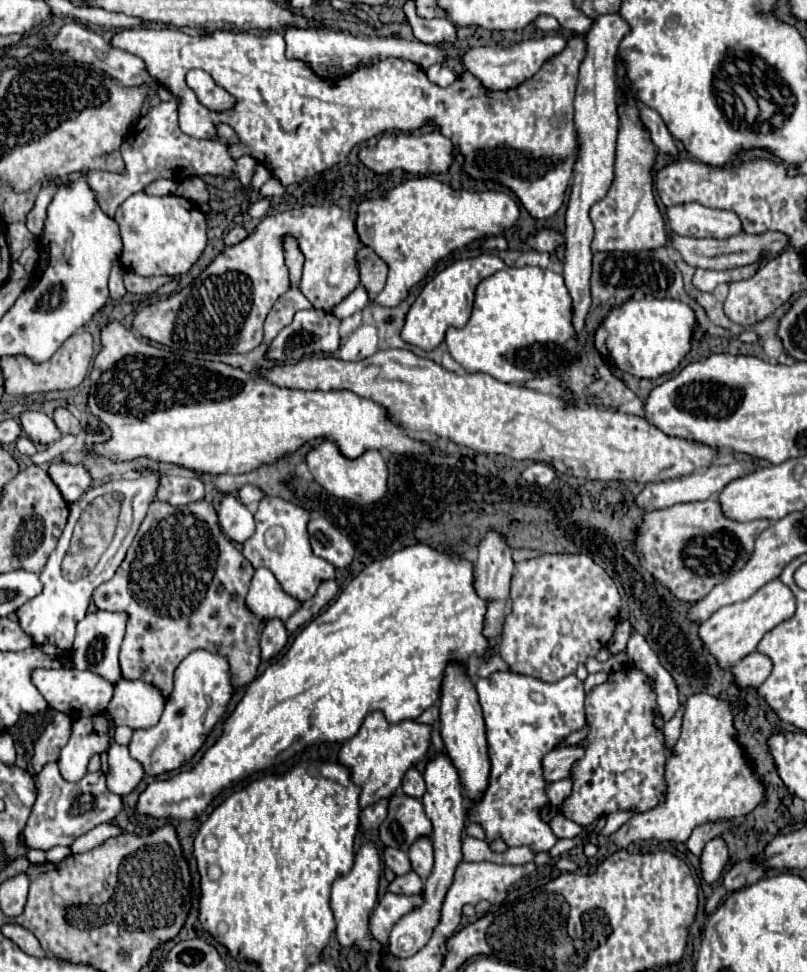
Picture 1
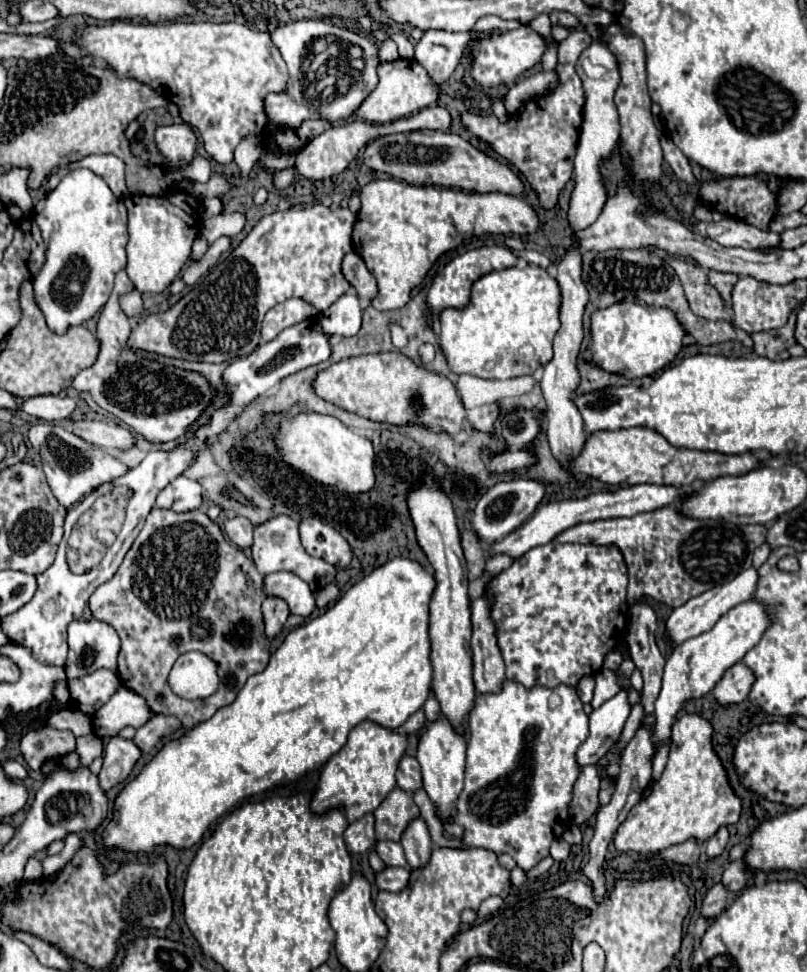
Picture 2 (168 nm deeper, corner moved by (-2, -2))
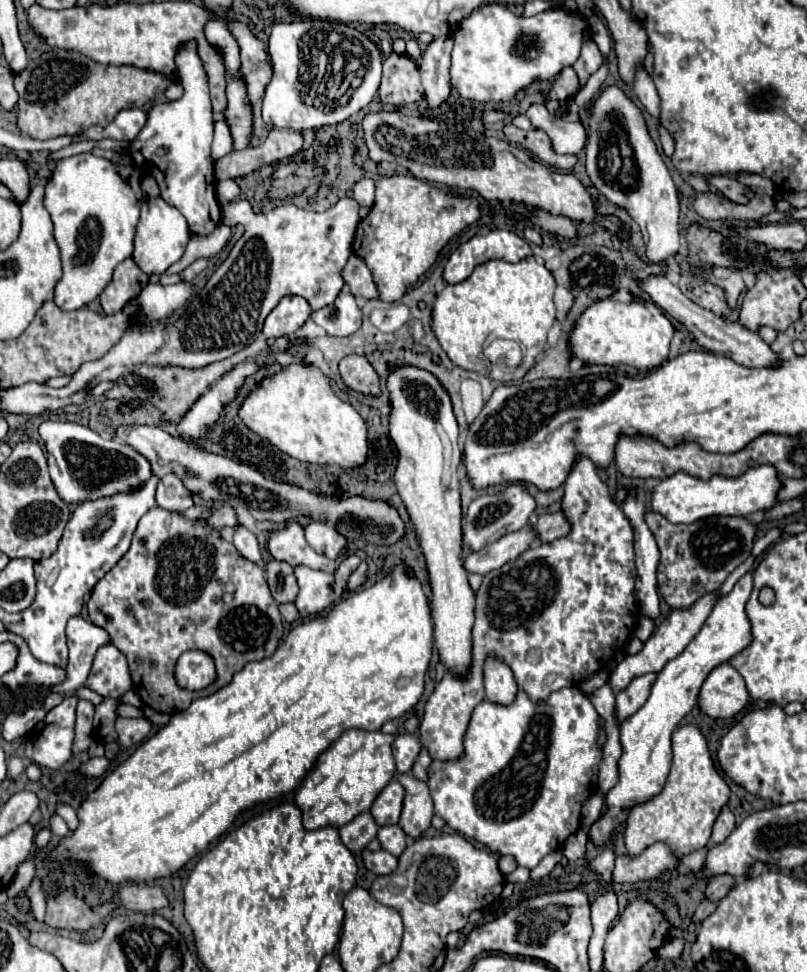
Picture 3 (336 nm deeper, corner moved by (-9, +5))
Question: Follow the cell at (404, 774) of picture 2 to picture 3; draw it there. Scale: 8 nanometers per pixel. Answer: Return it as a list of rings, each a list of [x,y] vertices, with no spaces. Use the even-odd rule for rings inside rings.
[[[396,734],[392,742],[392,754],[396,760],[398,772],[410,772],[412,764],[420,752],[420,742],[412,734]]]

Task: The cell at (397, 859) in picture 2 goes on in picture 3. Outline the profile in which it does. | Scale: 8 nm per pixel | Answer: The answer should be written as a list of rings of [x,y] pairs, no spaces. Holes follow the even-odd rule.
[[[382,826],[382,828],[378,828],[376,838],[380,840],[382,848],[394,856],[400,856],[406,848],[406,834],[400,826]]]

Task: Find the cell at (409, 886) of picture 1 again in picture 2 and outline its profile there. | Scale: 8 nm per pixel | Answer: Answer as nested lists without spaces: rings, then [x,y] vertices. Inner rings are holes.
[[[387,867],[383,873],[377,873],[377,887],[383,891],[403,891],[411,877],[409,869],[403,867]]]

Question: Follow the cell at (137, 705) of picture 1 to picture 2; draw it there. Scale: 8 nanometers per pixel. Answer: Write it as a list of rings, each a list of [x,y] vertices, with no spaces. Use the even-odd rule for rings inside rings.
[[[119,687],[113,697],[93,715],[93,731],[101,739],[115,737],[123,727],[141,727],[145,725],[155,713],[151,713],[147,701],[139,697],[133,689]]]

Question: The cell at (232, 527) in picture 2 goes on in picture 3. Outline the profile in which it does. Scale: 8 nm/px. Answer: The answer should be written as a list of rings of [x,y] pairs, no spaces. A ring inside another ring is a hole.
[[[236,526],[236,532],[234,532],[234,546],[236,550],[250,562],[254,564],[260,564],[260,546],[258,546],[258,540],[256,536],[246,530],[244,526]]]

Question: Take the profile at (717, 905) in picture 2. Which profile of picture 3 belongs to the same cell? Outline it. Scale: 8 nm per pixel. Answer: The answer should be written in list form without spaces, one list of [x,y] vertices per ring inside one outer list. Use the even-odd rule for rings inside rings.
[[[702,900],[700,906],[696,908],[694,916],[692,916],[692,922],[702,922],[702,920],[708,918],[714,910],[716,910],[716,904],[714,904],[714,902],[710,902],[710,900]]]

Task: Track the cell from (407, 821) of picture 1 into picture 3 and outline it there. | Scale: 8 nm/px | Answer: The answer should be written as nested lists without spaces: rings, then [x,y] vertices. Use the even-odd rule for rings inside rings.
[[[390,780],[370,808],[374,822],[378,822],[378,826],[398,824],[402,812],[402,800],[404,800],[404,788],[396,780]]]

